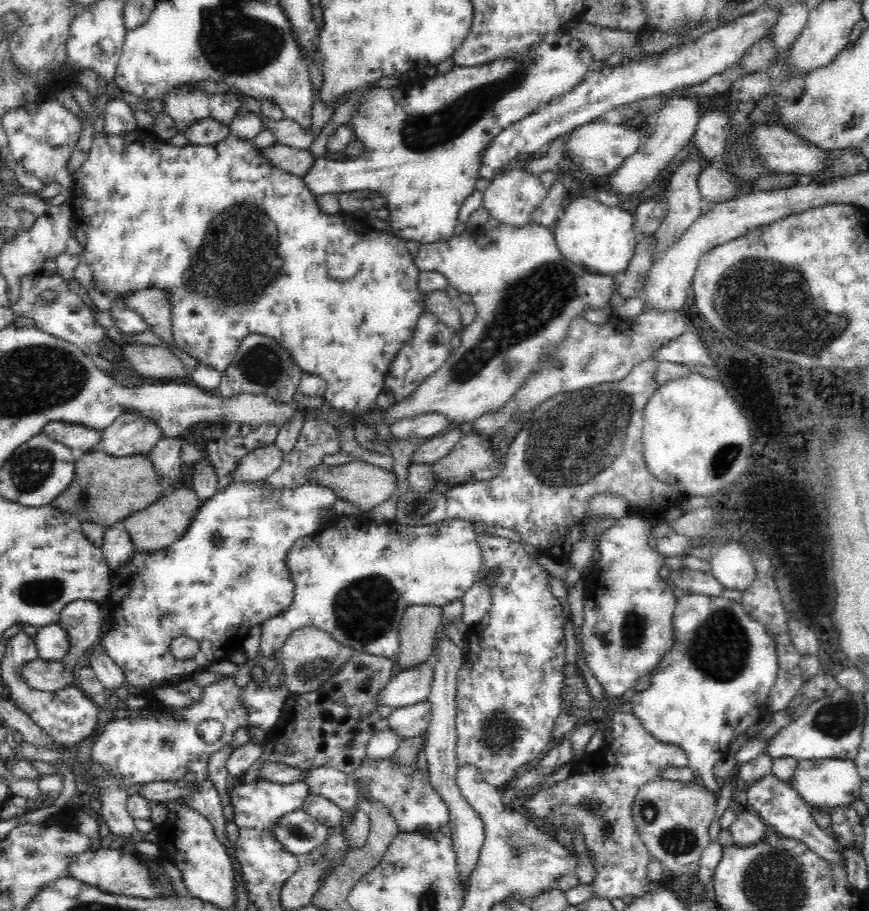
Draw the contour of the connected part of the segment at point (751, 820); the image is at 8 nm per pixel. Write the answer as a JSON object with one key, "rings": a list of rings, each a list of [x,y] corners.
{"rings":[[[745,808],[736,813],[733,822],[729,830],[738,847],[752,847],[765,838],[768,826],[752,809]]]}

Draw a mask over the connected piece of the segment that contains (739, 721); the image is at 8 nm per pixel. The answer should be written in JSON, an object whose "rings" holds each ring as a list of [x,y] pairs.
{"rings":[[[684,594],[673,613],[673,646],[652,672],[650,688],[633,696],[632,713],[655,740],[678,745],[689,760],[687,768],[718,794],[715,764],[729,755],[733,738],[769,714],[767,701],[779,669],[776,647],[769,628],[752,619],[739,601]]]}

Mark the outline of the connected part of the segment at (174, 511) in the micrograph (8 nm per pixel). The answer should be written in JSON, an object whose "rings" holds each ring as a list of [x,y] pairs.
{"rings":[[[180,487],[180,490],[174,489],[154,504],[148,505],[144,510],[130,514],[120,523],[128,532],[130,541],[137,552],[159,551],[184,536],[194,512],[197,512],[198,507],[201,506],[200,502],[193,490]]]}

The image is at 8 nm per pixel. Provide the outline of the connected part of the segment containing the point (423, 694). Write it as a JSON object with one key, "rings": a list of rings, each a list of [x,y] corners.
{"rings":[[[429,659],[408,669],[397,669],[386,688],[380,692],[378,703],[395,709],[427,700],[434,677],[434,662]]]}

